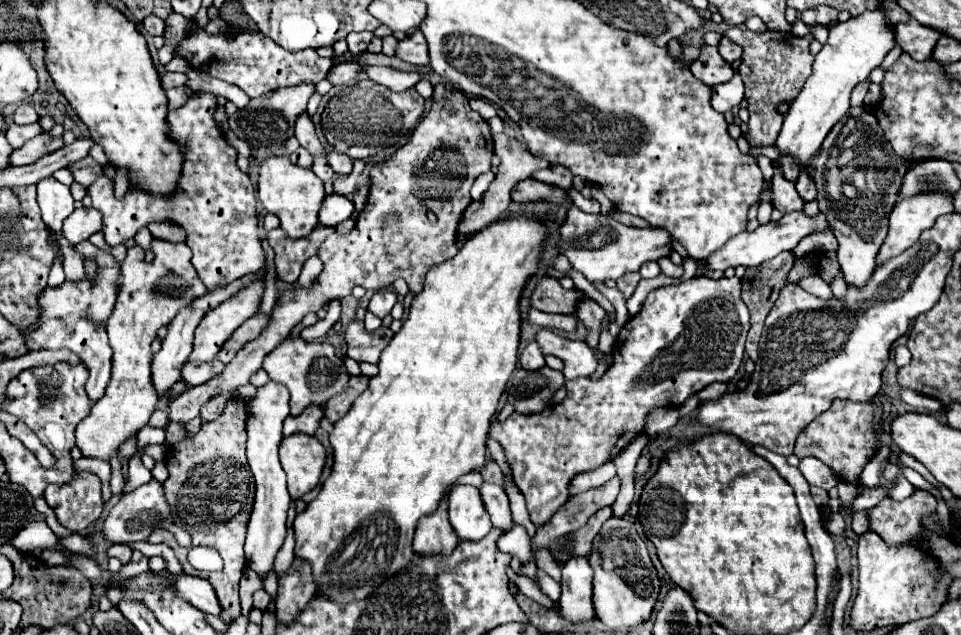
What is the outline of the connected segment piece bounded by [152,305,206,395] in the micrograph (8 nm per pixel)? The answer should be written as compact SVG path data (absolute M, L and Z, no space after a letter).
M186 305L176 313L172 323L168 325L162 349L152 359L152 383L160 395L166 393L180 379L182 363L192 353L194 329L200 325L204 315L204 311Z

